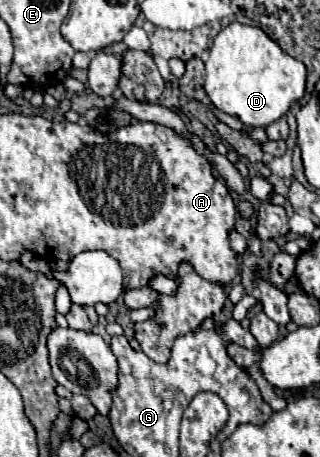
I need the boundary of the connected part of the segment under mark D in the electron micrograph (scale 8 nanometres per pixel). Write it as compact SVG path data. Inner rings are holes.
M230 23L216 35L208 51L206 95L220 111L238 117L248 127L266 127L280 119L290 109L290 103L304 95L304 85L304 63L286 55L260 27Z

